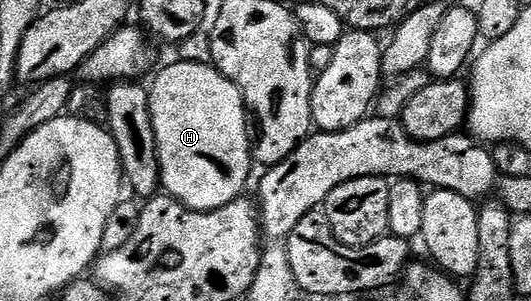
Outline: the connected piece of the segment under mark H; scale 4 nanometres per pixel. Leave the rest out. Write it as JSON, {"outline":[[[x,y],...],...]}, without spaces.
{"outline":[[[174,62],[170,67],[163,68],[153,87],[148,88],[150,117],[161,166],[160,186],[164,194],[173,196],[184,207],[193,211],[214,211],[242,198],[244,191],[241,190],[249,183],[249,170],[255,167],[251,154],[251,119],[241,90],[222,71],[208,62]]]}

